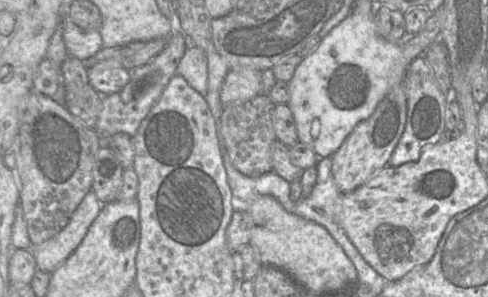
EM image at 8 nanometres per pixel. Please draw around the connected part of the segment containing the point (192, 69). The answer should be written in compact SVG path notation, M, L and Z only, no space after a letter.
M188 44L176 74L182 76L192 88L205 98L208 89L208 58L204 50Z

